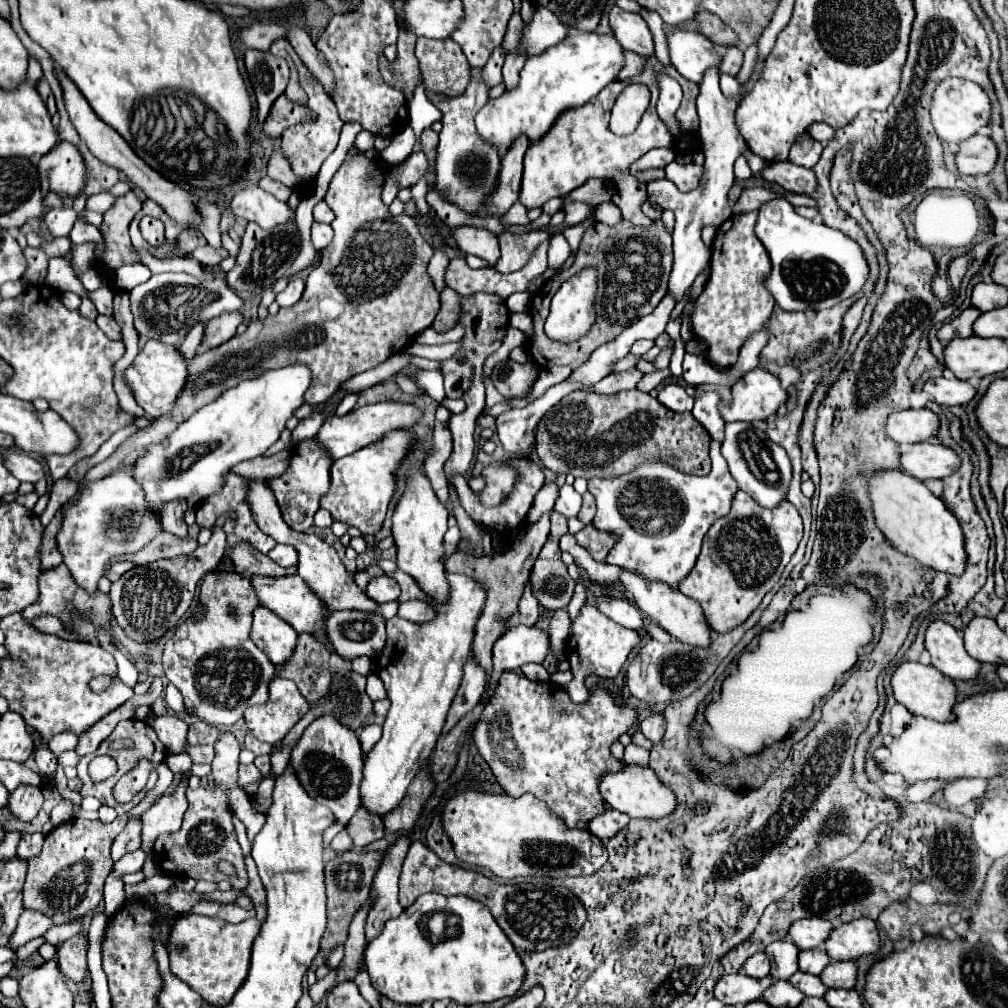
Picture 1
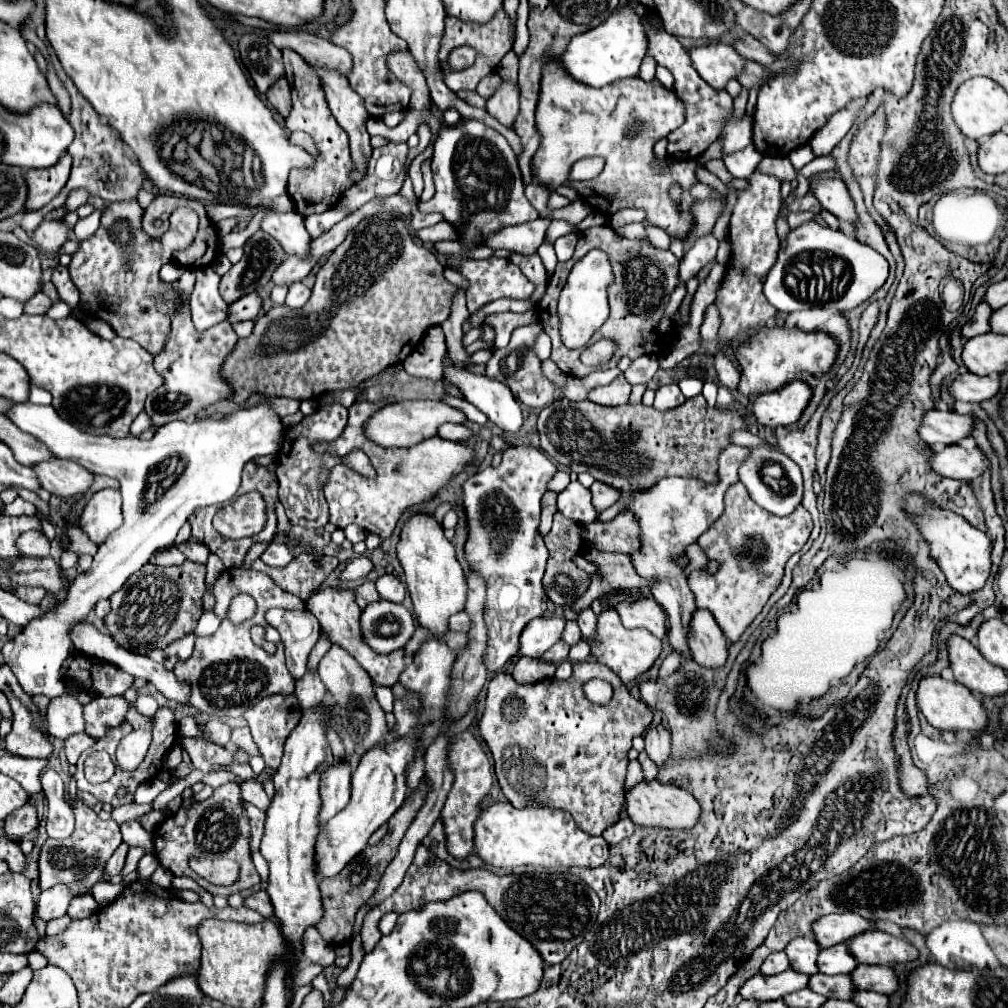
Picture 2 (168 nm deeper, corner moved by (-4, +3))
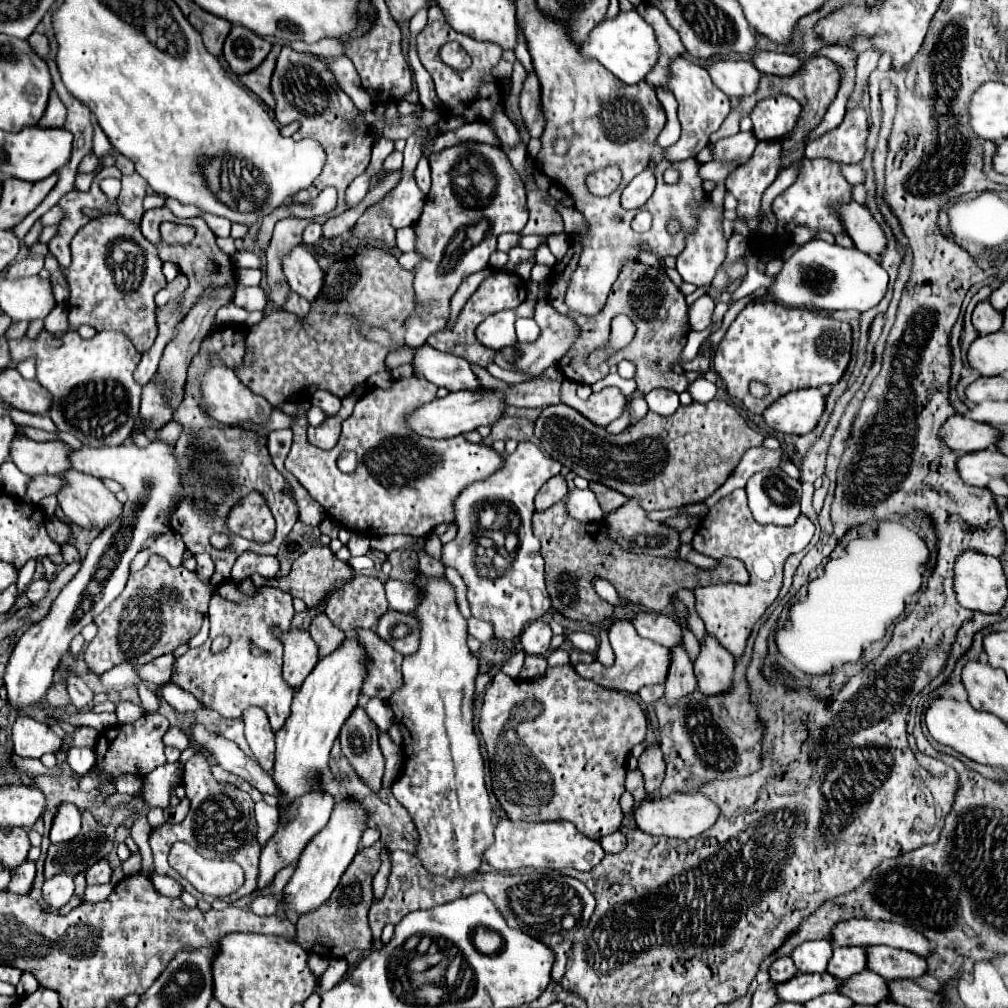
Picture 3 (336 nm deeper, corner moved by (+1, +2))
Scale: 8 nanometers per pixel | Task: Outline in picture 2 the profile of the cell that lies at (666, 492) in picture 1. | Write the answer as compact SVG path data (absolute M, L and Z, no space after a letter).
M730 444L726 450L722 450L720 454L720 468L718 468L718 478L720 482L718 484L706 484L702 480L696 480L696 478L678 478L678 476L668 476L664 480L660 480L654 488L650 488L648 492L640 492L640 494L624 494L624 496L630 496L632 498L632 504L630 504L630 512L634 512L640 520L640 530L642 530L642 550L632 554L632 562L634 562L634 568L638 570L640 576L646 576L646 578L656 578L656 584L652 584L652 594L656 598L656 602L666 610L668 614L668 620L670 620L670 630L668 630L668 642L670 642L670 648L672 650L678 650L682 654L682 662L678 668L682 668L682 664L690 658L690 650L688 650L688 642L686 642L686 636L688 636L688 630L690 630L690 620L692 620L692 614L696 612L696 604L694 604L694 594L692 590L688 588L688 580L684 578L682 574L682 568L674 564L674 558L684 554L686 546L696 542L698 536L702 532L706 532L706 528L710 528L712 522L716 522L722 512L724 512L724 494L726 490L730 488L730 484L736 484L738 482L738 468L742 466L742 460L746 460L746 456L750 456L750 448L744 448L744 446L734 446Z

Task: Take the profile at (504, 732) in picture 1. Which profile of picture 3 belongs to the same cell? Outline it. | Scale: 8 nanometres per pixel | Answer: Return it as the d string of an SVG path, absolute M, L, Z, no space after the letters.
M571 663L549 667L537 681L519 681L499 671L485 689L479 731L491 761L493 793L509 819L571 821L595 841L619 829L623 821L619 797L625 791L625 761L633 745L643 743L647 733L647 717L627 693L603 689L595 681L583 679Z

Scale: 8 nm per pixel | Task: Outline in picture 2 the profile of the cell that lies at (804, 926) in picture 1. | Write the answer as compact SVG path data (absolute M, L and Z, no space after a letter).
M828 914L814 922L812 930L816 936L816 942L822 948L836 946L840 942L848 942L850 938L874 930L874 922L858 916L858 914Z

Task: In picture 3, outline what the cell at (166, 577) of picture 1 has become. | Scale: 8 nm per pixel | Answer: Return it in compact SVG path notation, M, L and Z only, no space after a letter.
M151 557L141 571L131 573L123 593L113 601L113 605L95 617L99 631L85 649L85 663L93 673L101 675L123 661L137 665L173 653L179 645L189 643L189 639L199 633L211 595L213 587L203 583L195 571L171 567L163 557Z

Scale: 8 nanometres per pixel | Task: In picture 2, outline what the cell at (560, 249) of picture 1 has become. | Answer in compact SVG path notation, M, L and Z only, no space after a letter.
M566 234L566 236L560 236L556 242L554 242L554 250L556 250L556 256L558 256L558 262L566 262L572 258L574 254L574 248L576 248L576 234Z

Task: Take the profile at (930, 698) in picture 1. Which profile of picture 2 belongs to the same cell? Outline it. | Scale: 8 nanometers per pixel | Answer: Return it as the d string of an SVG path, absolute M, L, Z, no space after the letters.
M928 676L920 682L918 708L926 716L926 720L936 730L942 730L942 732L968 730L970 734L974 734L974 738L980 738L988 726L988 716L986 716L986 710L982 706L982 700L974 692L970 692L966 686L962 686L958 682L956 684L946 682L944 678L938 678L938 676Z

